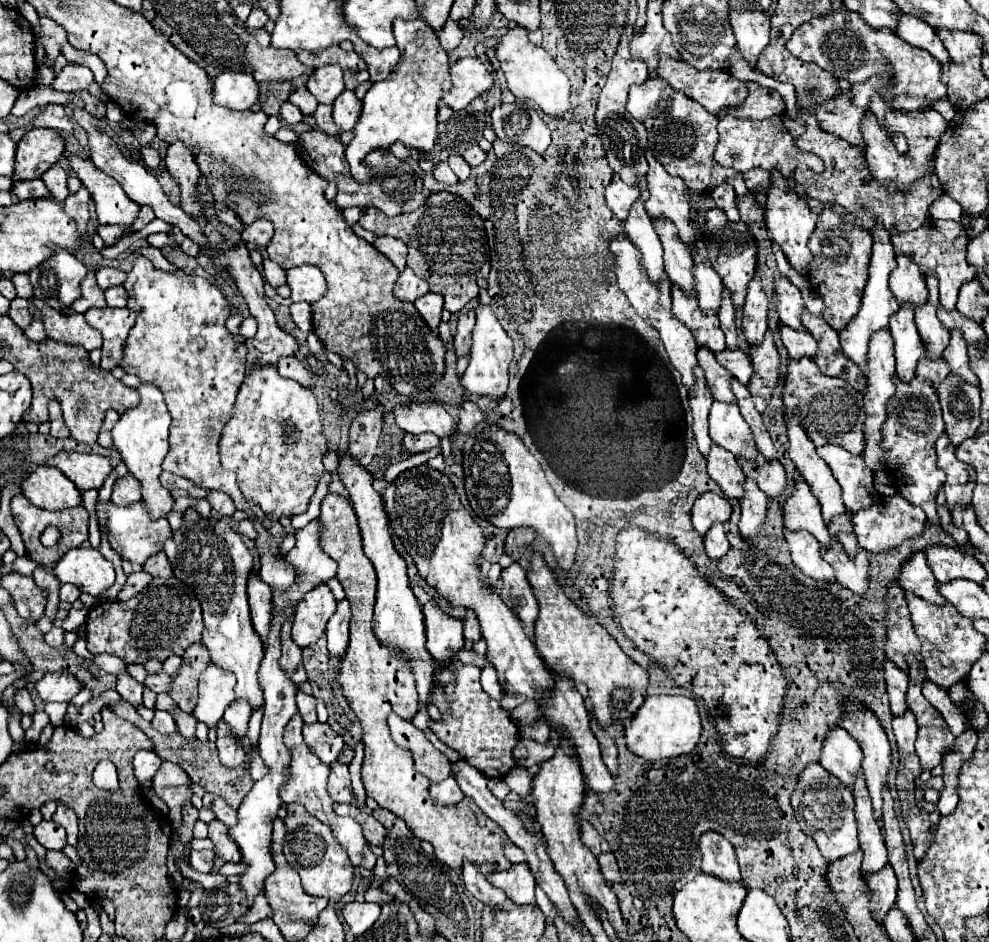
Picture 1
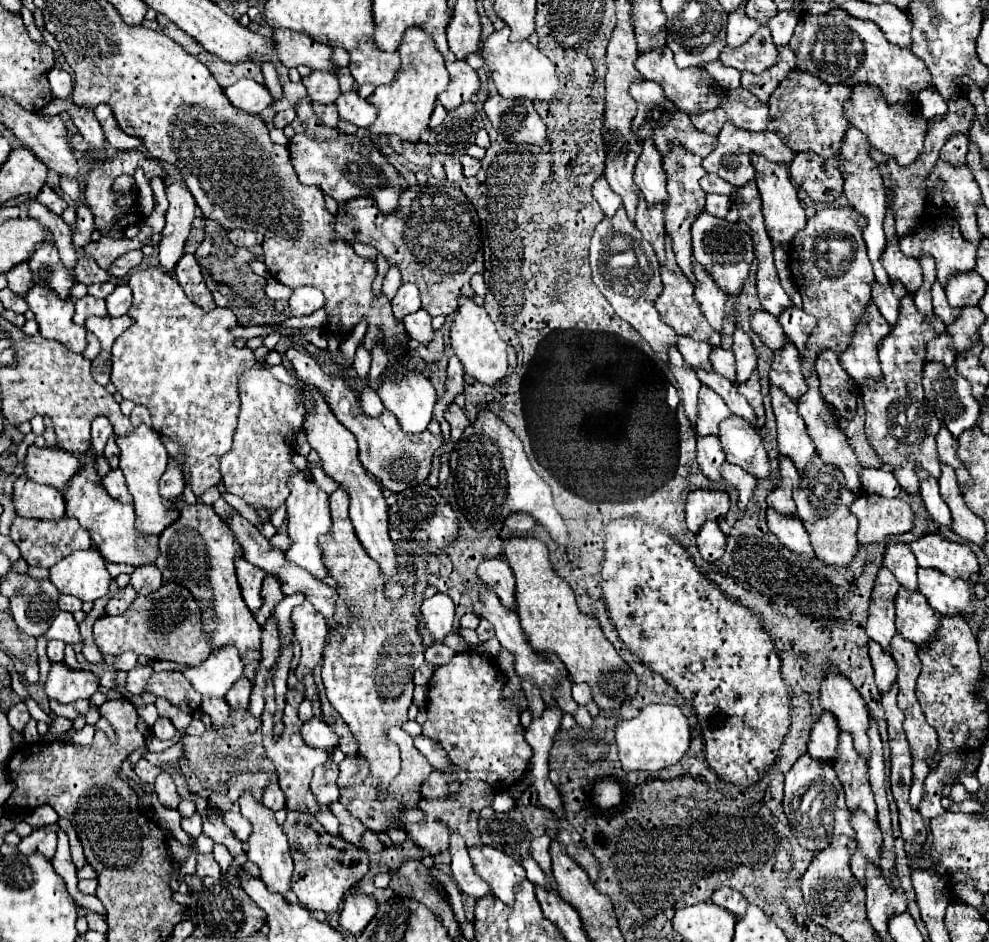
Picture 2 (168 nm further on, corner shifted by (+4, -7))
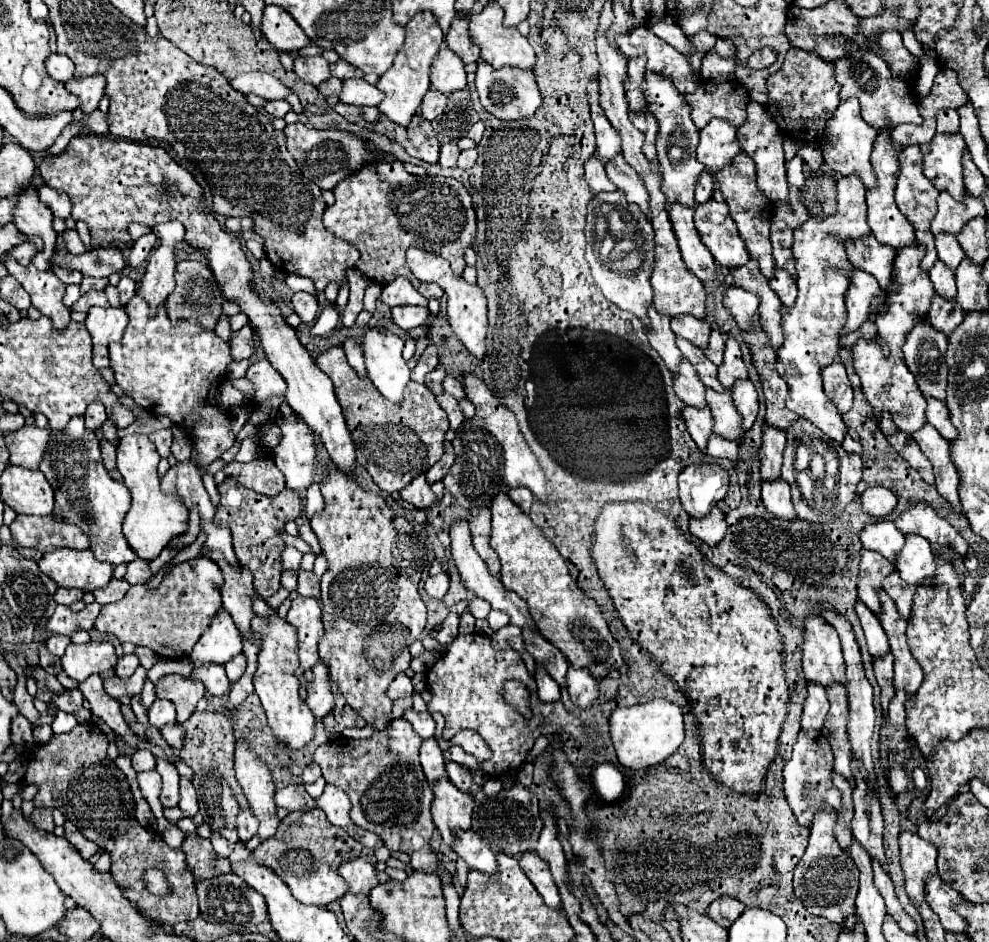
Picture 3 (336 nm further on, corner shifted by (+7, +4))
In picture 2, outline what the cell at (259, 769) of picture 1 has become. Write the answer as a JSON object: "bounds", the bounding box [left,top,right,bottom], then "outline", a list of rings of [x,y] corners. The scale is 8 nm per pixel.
{"bounds":[262,784,286,810],"outline":[[[272,784],[264,790],[264,796],[262,796],[262,802],[270,808],[270,810],[286,810],[286,802],[284,802],[284,794],[280,790],[278,784]]]}

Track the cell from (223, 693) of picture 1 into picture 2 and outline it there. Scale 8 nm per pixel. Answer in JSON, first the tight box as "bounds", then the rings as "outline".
{"bounds":[182,644,242,698],"outline":[[[228,644],[212,652],[200,666],[186,668],[182,674],[200,694],[224,698],[230,686],[242,676],[242,660],[236,648]]]}

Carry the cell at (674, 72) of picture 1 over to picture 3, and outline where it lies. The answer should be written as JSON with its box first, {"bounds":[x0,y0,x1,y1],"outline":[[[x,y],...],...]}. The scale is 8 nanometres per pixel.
{"bounds":[617,27,689,93],"outline":[[[637,27],[633,33],[617,37],[617,45],[627,57],[645,55],[649,71],[669,77],[679,93],[689,93],[689,59],[647,27]]]}

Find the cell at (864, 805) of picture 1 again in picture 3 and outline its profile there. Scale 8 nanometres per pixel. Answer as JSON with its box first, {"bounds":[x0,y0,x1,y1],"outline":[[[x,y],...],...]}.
{"bounds":[823,685,853,787],"outline":[[[831,685],[827,689],[827,697],[831,703],[829,715],[825,717],[825,729],[823,735],[827,737],[833,755],[835,755],[835,767],[833,771],[843,775],[853,787],[853,771],[851,771],[851,741],[847,733],[847,719],[849,719],[849,699],[847,699],[847,689],[843,685]]]}

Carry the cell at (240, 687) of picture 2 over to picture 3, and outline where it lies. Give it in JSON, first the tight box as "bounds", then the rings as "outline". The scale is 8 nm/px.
{"bounds":[225,655,245,683],"outline":[[[245,655],[233,657],[233,661],[229,661],[229,665],[225,665],[225,671],[227,671],[229,681],[235,683],[241,677],[241,673],[245,671]]]}

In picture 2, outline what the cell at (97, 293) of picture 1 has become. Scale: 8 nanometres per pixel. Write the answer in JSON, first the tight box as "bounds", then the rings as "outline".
{"bounds":[72,296,108,326],"outline":[[[84,296],[80,300],[74,300],[74,304],[76,304],[76,314],[74,314],[72,320],[78,326],[84,326],[88,316],[106,316],[108,314],[106,312],[106,302],[104,300],[96,300],[92,296]]]}

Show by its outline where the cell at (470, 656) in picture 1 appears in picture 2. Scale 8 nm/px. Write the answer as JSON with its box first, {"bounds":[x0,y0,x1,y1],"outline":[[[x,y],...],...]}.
{"bounds":[426,644,456,666],"outline":[[[432,644],[426,648],[426,662],[434,664],[434,666],[442,666],[442,664],[448,664],[452,658],[456,656],[454,650],[450,650],[448,646],[444,644]]]}

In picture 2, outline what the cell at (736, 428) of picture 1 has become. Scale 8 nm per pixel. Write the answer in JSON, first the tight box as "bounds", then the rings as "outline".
{"bounds":[696,386,732,436],"outline":[[[702,386],[700,396],[698,396],[696,432],[700,436],[718,434],[718,424],[728,416],[732,416],[732,412],[728,412],[728,406],[724,404],[724,400],[720,400],[720,396],[716,396],[716,392],[712,392],[712,388]]]}

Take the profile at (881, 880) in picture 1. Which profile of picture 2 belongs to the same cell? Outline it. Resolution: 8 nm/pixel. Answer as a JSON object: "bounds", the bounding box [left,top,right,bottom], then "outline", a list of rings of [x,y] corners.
{"bounds":[850,812,882,884],"outline":[[[852,812],[850,816],[850,824],[856,832],[856,852],[850,858],[850,866],[854,876],[864,884],[864,872],[866,872],[866,864],[874,862],[876,866],[880,864],[880,846],[882,846],[882,834],[876,828],[878,824],[868,820],[868,816],[864,816],[864,812]]]}

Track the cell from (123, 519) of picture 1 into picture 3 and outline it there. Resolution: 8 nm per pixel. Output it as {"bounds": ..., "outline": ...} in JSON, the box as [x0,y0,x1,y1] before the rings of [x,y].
{"bounds":[39,417,137,565],"outline":[[[73,417],[69,421],[65,433],[51,433],[49,449],[39,465],[39,471],[47,477],[55,491],[55,517],[65,517],[67,521],[75,521],[81,525],[85,533],[91,537],[91,551],[99,561],[107,561],[111,565],[131,563],[137,559],[137,553],[129,547],[127,539],[121,533],[121,525],[125,513],[131,507],[131,493],[123,483],[113,481],[101,461],[99,441],[93,431],[85,429],[83,417]]]}

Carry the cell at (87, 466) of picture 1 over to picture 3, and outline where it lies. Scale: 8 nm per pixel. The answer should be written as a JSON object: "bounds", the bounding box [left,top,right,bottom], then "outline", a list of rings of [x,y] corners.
{"bounds":[5,425,49,469],"outline":[[[25,425],[15,433],[5,433],[5,443],[11,453],[11,463],[25,469],[39,469],[49,443],[49,429],[39,429],[35,425]]]}

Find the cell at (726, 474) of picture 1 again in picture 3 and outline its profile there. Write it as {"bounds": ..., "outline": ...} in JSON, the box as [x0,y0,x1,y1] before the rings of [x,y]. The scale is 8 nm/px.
{"bounds":[683,409,713,451],"outline":[[[683,409],[683,417],[687,423],[687,431],[691,433],[693,441],[697,443],[699,451],[707,451],[707,441],[713,435],[713,417],[709,409]]]}

